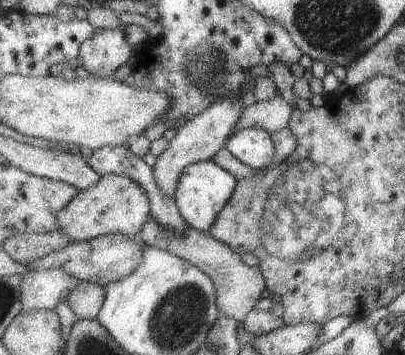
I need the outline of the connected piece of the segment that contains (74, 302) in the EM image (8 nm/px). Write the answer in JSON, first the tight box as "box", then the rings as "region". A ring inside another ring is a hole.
{"box":[68,280,106,320],"region":[[[81,280],[81,283],[71,291],[68,305],[78,318],[95,320],[103,307],[106,293],[104,286]]]}

